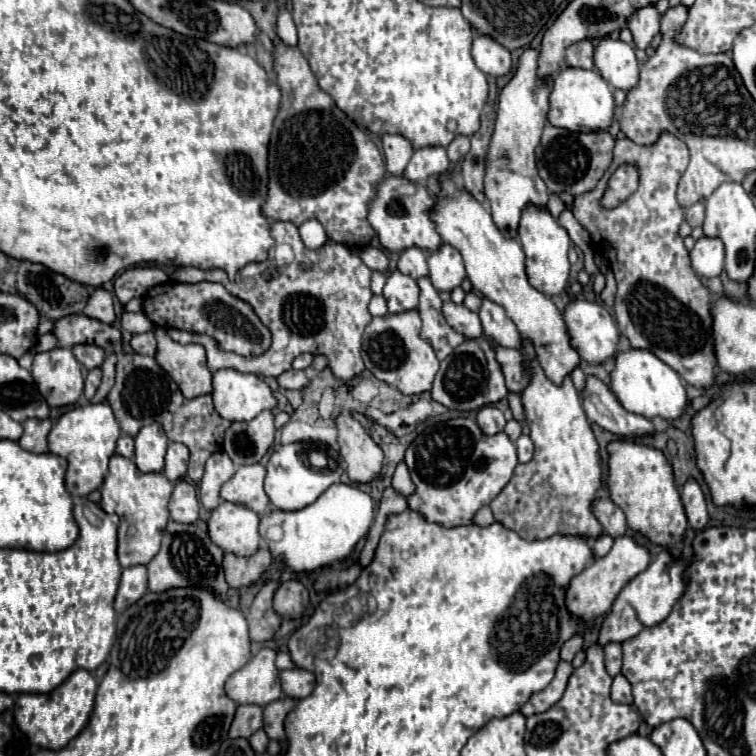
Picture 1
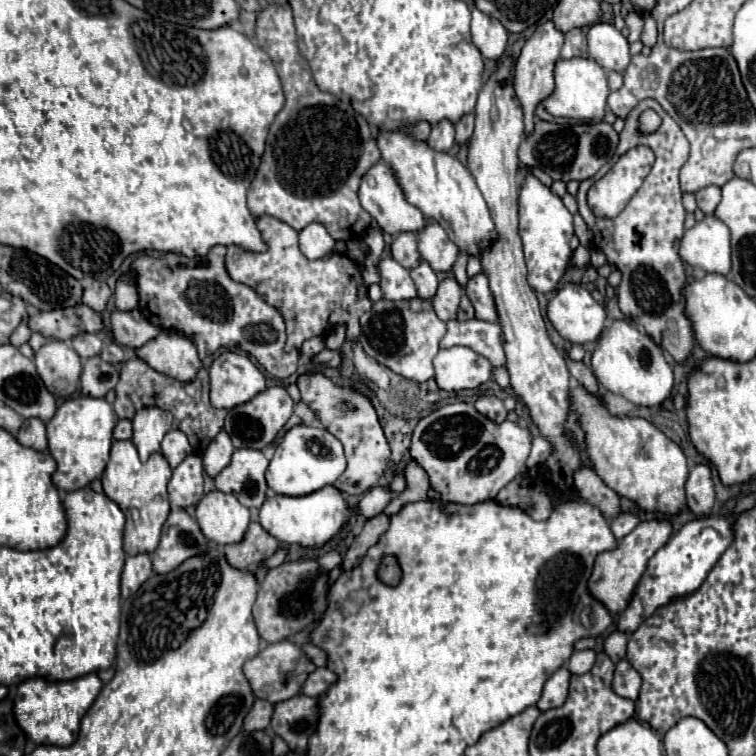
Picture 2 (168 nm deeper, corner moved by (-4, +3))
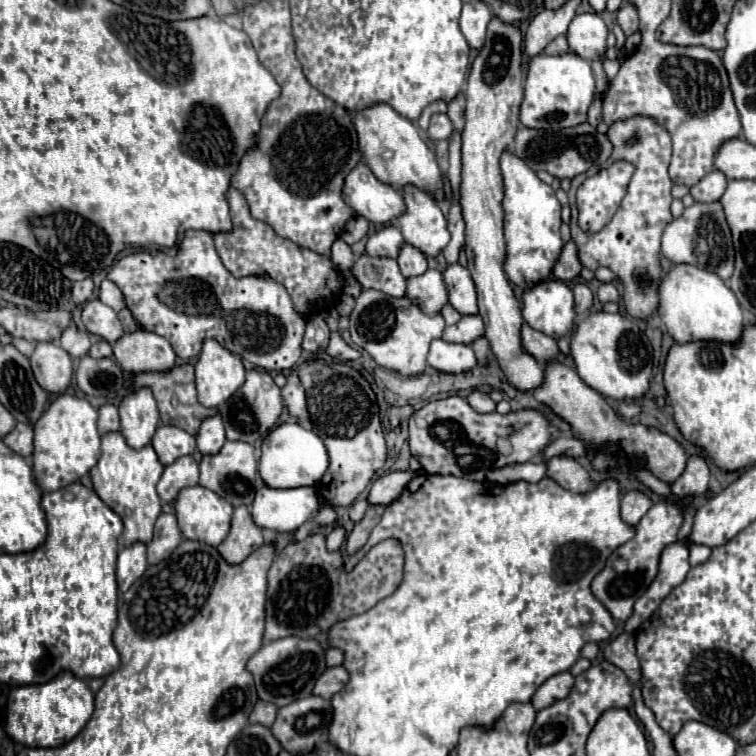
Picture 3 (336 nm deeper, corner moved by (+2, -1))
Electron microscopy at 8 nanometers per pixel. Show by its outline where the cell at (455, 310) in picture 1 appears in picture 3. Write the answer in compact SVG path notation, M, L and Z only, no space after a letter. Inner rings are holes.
M427 270L425 274L407 278L407 294L405 294L423 314L439 314L439 310L447 304L447 286L443 282L441 272Z

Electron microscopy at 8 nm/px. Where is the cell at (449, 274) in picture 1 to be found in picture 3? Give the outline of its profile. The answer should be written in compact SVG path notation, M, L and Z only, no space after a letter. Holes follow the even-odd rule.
M417 186L403 188L405 212L397 216L397 226L407 244L419 248L427 258L437 256L449 242L447 220L435 200Z

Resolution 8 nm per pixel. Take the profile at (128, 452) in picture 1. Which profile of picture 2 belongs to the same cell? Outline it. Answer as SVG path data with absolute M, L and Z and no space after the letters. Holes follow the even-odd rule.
M119 420L119 422L115 424L113 438L115 438L115 440L131 440L131 436L133 436L131 422L129 422L129 420Z

